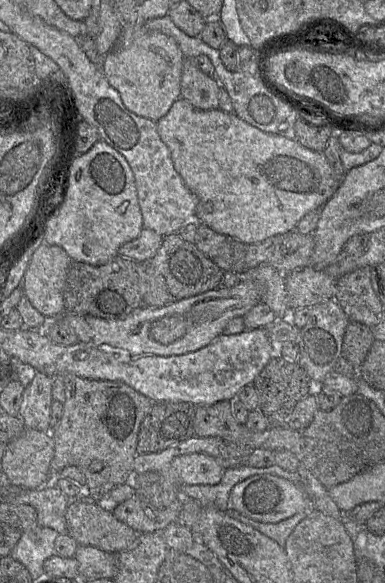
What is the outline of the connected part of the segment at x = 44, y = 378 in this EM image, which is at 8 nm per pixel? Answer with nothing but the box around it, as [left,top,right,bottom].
[18,371,52,432]

